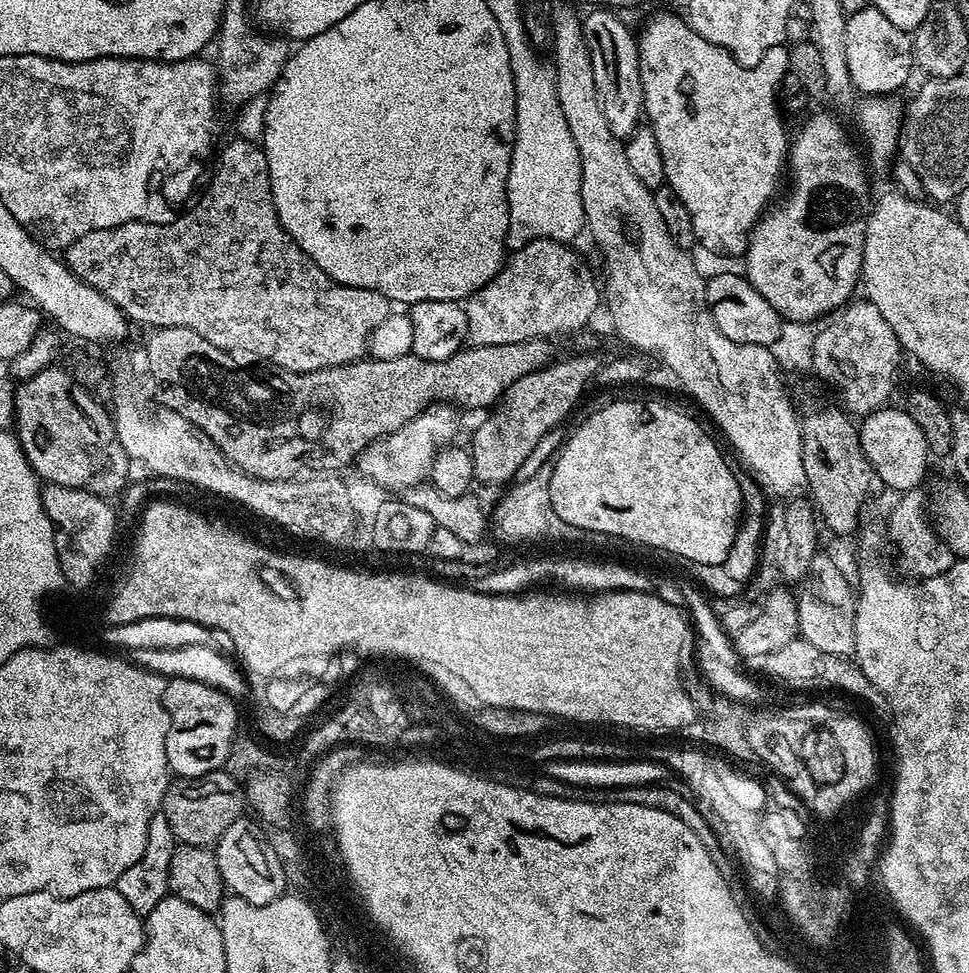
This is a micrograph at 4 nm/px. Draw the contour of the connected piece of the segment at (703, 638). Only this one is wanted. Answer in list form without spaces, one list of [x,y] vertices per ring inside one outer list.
[[[682,584],[682,601],[687,610],[693,633],[696,638],[696,650],[694,656],[698,660],[701,672],[707,678],[715,693],[736,702],[755,707],[780,706],[785,703],[782,695],[775,690],[757,682],[756,679],[746,674],[741,666],[742,660],[736,650],[735,643],[727,629],[723,628],[719,618],[710,606],[705,593],[695,584]]]

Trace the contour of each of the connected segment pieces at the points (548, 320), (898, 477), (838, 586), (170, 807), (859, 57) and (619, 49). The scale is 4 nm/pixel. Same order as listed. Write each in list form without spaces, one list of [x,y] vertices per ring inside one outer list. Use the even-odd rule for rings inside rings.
[[[531,240],[528,244],[524,244],[519,250],[513,251],[511,255],[505,259],[504,267],[500,269],[500,273],[490,282],[486,282],[486,286],[482,286],[475,294],[469,296],[464,309],[468,315],[468,344],[472,346],[506,346],[510,342],[526,342],[527,340],[539,340],[541,338],[557,338],[563,332],[579,333],[592,320],[592,315],[596,312],[596,307],[602,304],[602,288],[592,277],[590,269],[584,265],[584,260],[578,253],[572,249],[571,243],[562,240]]]
[[[882,407],[859,421],[860,445],[885,489],[893,488],[896,494],[915,492],[921,487],[919,484],[928,472],[930,453],[926,438],[915,424],[914,418],[910,418],[910,414],[903,407],[892,407]]]
[[[824,550],[817,551],[810,562],[808,575],[803,581],[804,593],[796,596],[799,639],[810,642],[835,656],[851,657],[856,650],[856,593],[857,589],[848,581],[844,568]]]
[[[226,770],[211,772],[205,776],[185,776],[171,781],[164,795],[162,810],[170,830],[174,830],[180,844],[199,848],[216,845],[226,834],[230,822],[241,819],[246,812],[244,791],[240,783]]]
[[[863,8],[851,13],[846,19],[846,66],[850,70],[850,82],[857,93],[864,96],[890,96],[899,93],[899,88],[914,73],[912,59],[912,36],[898,30],[877,8]]]
[[[592,12],[583,17],[584,37],[590,50],[590,62],[594,62],[594,86],[598,86],[598,94],[602,102],[602,114],[606,114],[606,122],[615,136],[627,141],[641,127],[644,116],[644,95],[642,94],[642,78],[640,77],[640,59],[636,49],[638,40],[618,17],[612,12]]]

